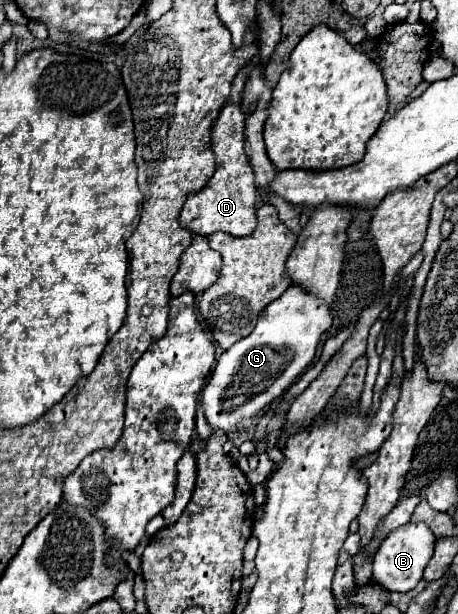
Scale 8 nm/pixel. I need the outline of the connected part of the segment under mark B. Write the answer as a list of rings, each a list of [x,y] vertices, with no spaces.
[[[408,522],[400,528],[392,530],[388,534],[386,542],[382,542],[378,552],[374,554],[374,562],[372,562],[374,574],[372,574],[372,578],[376,578],[376,582],[380,582],[388,592],[408,592],[408,590],[412,590],[420,582],[424,568],[426,568],[428,560],[432,558],[434,544],[436,544],[436,536],[424,524]]]

